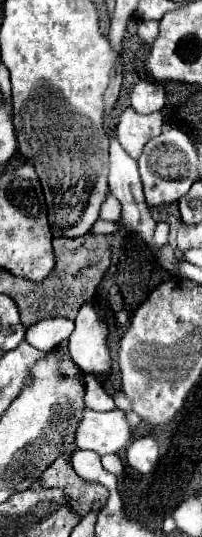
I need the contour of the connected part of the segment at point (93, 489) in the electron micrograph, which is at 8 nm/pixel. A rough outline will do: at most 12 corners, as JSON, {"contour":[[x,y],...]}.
{"contour":[[61,454],[39,478],[61,488],[79,518],[107,504],[109,490],[87,482]]}

